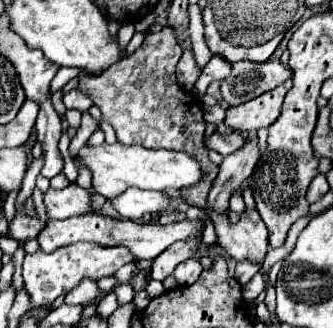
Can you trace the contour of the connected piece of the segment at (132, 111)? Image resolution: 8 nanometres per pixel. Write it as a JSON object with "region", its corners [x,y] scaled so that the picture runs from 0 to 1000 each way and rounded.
{"region":[[[489,82],[477,101],[441,101],[435,125],[423,131],[423,143],[399,168],[339,192],[321,216],[309,216],[309,229],[273,235],[273,229],[243,223],[237,229],[237,271],[255,277],[279,302],[279,314],[303,332],[309,363],[339,381],[339,393],[351,405],[351,424],[369,442],[423,442],[423,448],[441,448],[441,454],[556,460],[562,473],[592,485],[604,497],[598,558],[586,558],[574,570],[550,570],[550,576],[538,576],[538,588],[544,588],[544,601],[562,625],[622,637],[622,595],[640,570],[640,552],[658,527],[658,509],[628,491],[622,454],[610,442],[616,363],[610,363],[610,338],[604,338],[604,308],[580,284],[550,284],[550,271],[538,271],[538,253],[532,253],[532,235],[526,235],[526,198],[544,180],[544,168],[550,168],[550,149],[544,149],[520,88]]]}

